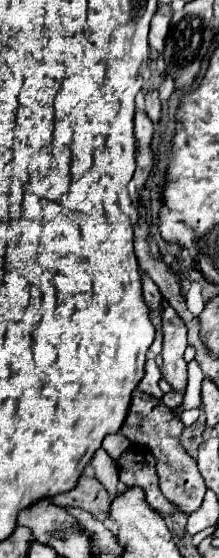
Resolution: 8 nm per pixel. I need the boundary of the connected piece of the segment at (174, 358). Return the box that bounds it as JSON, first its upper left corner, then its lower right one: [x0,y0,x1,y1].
[162,300,188,390]

